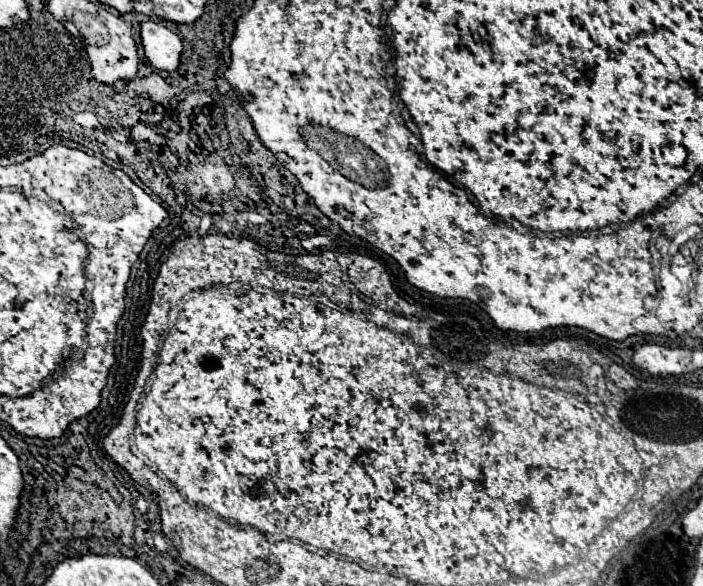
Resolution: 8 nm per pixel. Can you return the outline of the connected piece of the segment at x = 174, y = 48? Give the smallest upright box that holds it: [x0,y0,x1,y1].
[140,20,182,70]

